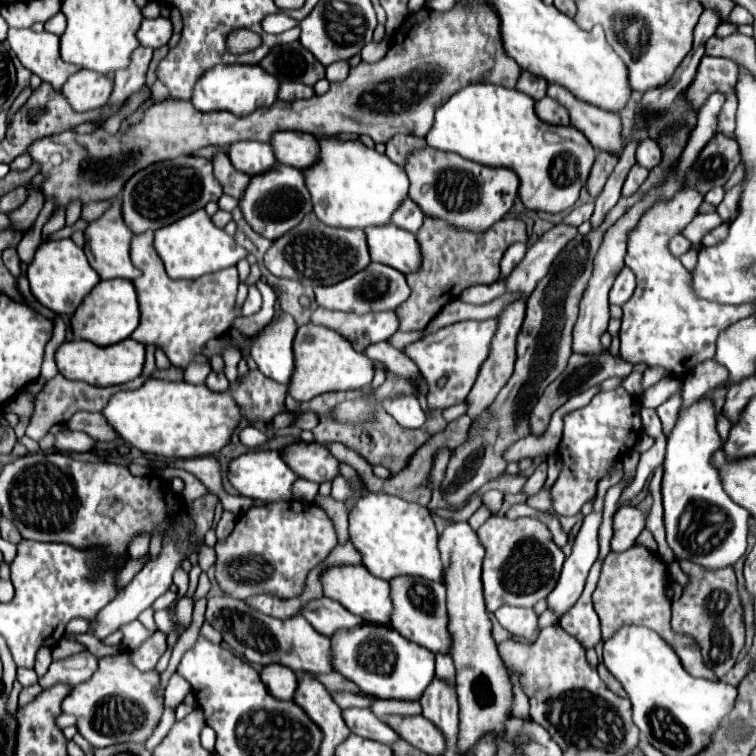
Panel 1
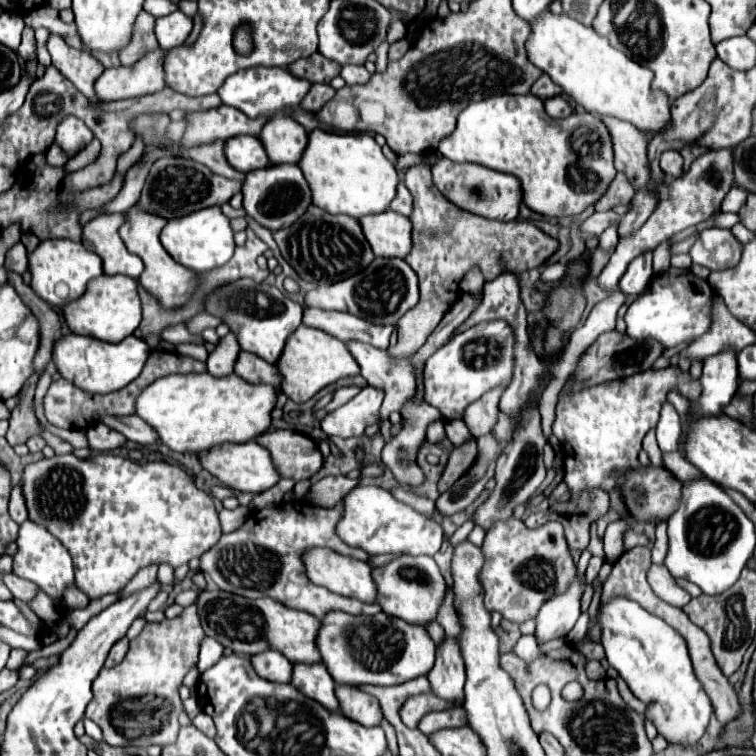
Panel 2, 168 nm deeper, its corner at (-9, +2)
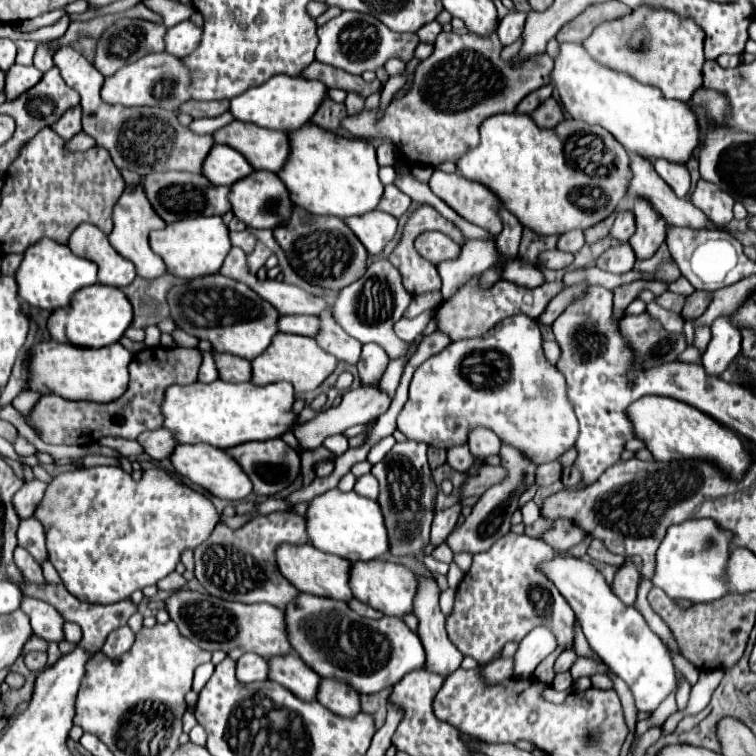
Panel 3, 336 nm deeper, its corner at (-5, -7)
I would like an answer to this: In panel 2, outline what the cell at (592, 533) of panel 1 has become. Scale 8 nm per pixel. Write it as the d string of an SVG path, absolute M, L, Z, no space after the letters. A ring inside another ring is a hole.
M574 578L568 592L550 598L540 608L536 616L536 630L534 630L538 644L548 642L552 638L562 638L574 628L580 616L580 598L582 598L584 586L586 582L578 584L578 580Z

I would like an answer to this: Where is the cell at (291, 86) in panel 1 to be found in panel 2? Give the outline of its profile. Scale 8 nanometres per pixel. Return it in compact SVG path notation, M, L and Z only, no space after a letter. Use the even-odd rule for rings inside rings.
M312 84L310 92L306 94L306 98L302 102L302 108L308 112L322 110L322 106L326 102L330 102L334 98L334 94L336 94L336 90L330 84Z

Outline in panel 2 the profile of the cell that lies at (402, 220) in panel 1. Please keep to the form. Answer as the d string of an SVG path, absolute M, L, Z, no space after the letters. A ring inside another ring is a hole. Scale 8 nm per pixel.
M404 182L398 184L398 192L396 192L394 202L390 204L390 210L400 212L400 214L404 214L404 216L410 216L410 214L412 214L412 196L410 196L408 188L404 186Z

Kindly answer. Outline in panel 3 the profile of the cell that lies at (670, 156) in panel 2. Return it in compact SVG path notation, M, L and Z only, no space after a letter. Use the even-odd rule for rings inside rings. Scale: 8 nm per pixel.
M654 159L652 161L656 173L672 187L672 191L678 197L686 197L690 191L690 173L684 165L680 163L670 163L666 159Z

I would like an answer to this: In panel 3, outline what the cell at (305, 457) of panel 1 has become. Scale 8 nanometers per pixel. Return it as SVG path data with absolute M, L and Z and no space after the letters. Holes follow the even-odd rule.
M280 437L268 439L268 441L250 441L242 443L234 449L228 449L228 453L238 459L242 469L250 475L254 483L254 493L260 497L272 497L286 491L298 477L300 477L300 455L296 449L288 447Z

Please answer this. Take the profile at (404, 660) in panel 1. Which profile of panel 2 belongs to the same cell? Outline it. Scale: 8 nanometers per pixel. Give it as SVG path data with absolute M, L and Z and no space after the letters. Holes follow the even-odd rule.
M340 610L330 612L320 620L318 650L334 682L352 686L396 686L424 676L432 670L436 654L436 646L430 642L430 636L422 626L402 622L400 618L390 618L384 612L376 616L354 616L342 614Z

